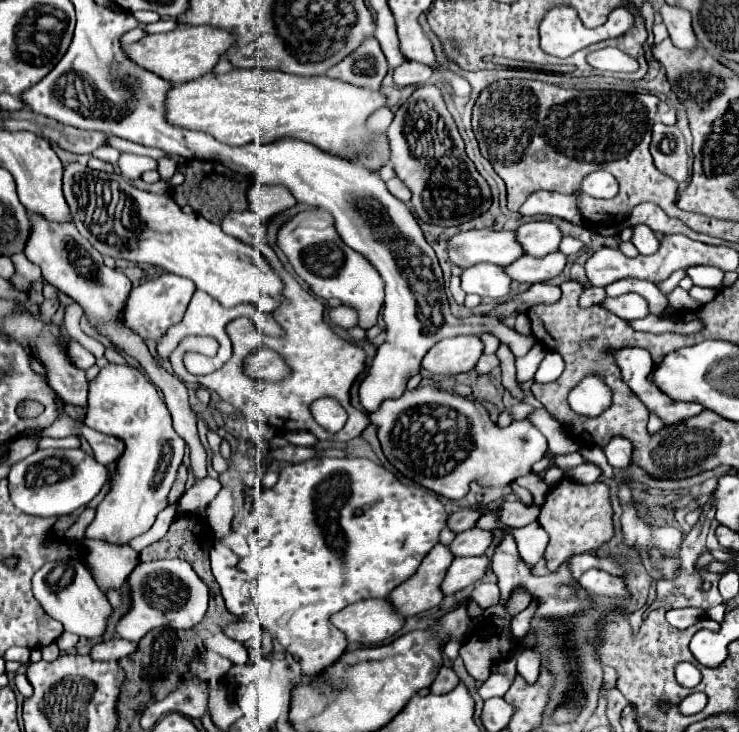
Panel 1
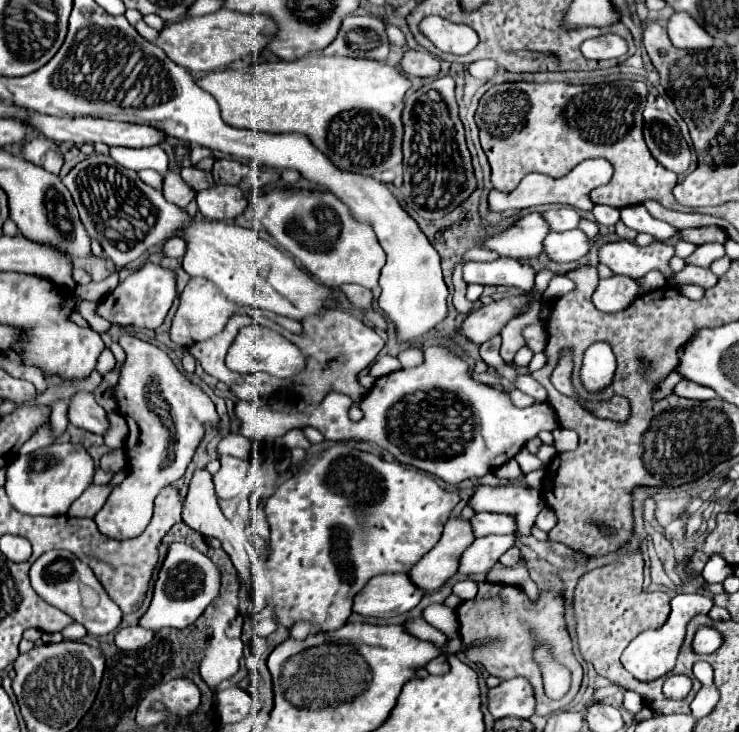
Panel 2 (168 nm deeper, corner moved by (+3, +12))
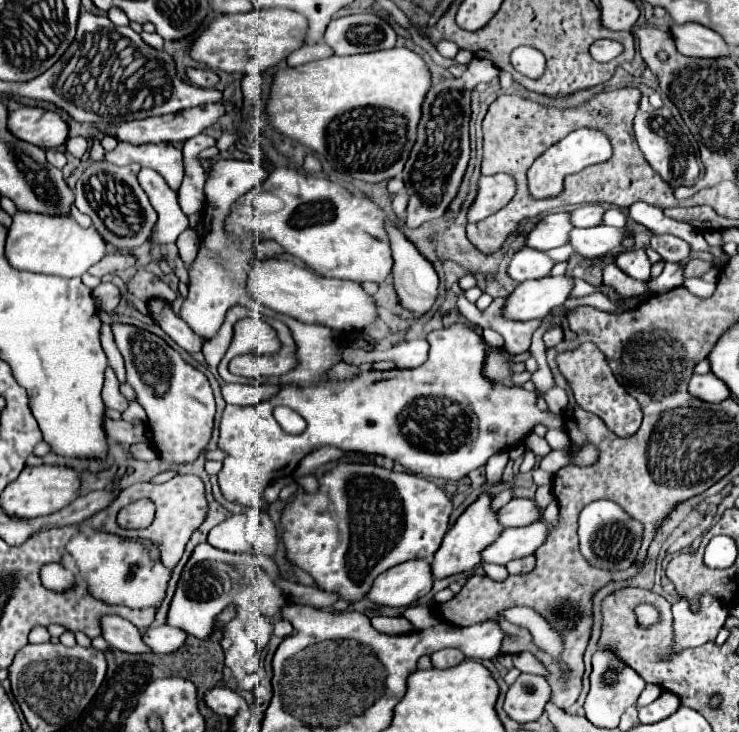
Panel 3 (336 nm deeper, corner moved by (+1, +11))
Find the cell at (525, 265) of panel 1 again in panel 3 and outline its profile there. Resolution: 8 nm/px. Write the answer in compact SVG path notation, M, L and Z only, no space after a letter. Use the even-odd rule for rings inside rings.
M598 225L590 229L572 229L570 233L570 243L574 245L576 253L586 255L586 257L604 257L612 249L616 249L622 239L632 237L630 227L608 227L608 225Z

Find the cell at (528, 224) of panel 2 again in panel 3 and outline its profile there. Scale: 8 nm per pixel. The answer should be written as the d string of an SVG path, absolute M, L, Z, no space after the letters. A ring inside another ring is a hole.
M550 213L546 215L528 235L526 245L538 251L548 251L560 245L566 245L570 241L570 231L574 229L570 221L570 213Z

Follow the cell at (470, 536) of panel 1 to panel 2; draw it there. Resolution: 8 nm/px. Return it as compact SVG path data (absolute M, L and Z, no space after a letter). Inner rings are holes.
M480 512L470 518L470 526L476 538L490 536L490 534L514 534L516 524L510 516L504 514L490 514L490 512Z

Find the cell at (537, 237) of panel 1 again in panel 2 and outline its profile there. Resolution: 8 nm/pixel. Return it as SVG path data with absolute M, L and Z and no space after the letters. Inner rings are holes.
M552 208L548 212L542 212L542 218L546 220L550 232L566 232L576 228L580 214L574 208Z

